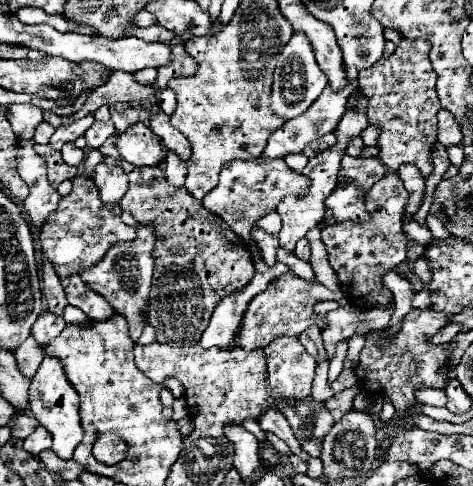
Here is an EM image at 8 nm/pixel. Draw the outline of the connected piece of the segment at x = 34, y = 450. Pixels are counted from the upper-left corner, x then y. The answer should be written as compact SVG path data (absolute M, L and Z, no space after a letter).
M37 427L25 441L23 441L25 451L31 455L39 455L45 449L51 449L51 433L45 427Z

